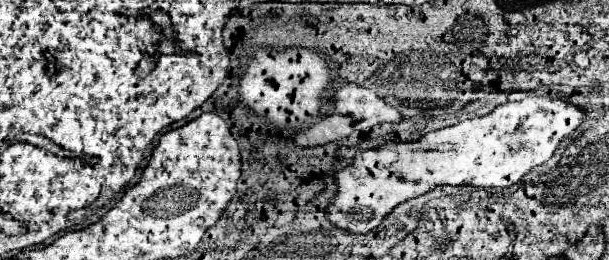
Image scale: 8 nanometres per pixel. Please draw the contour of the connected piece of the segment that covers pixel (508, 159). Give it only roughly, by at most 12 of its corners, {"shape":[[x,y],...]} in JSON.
{"shape":[[529,96],[357,152],[329,222],[367,234],[439,186],[511,186],[585,118]]}

